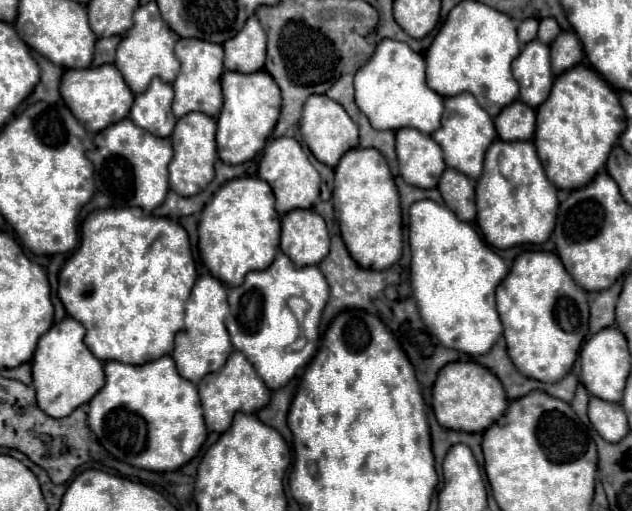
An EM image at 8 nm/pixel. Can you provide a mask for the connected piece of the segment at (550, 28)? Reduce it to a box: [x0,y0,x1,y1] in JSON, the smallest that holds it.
[537,18,561,44]

